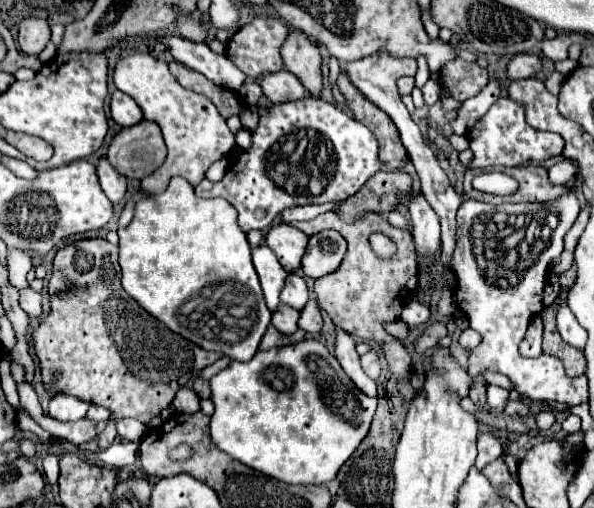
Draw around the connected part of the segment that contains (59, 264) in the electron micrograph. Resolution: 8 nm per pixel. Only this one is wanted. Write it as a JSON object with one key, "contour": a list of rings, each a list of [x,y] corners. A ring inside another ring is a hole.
{"contour":[[[100,238],[98,244],[92,240],[76,240],[60,248],[52,260],[52,278],[48,284],[52,310],[46,318],[40,320],[32,334],[34,354],[40,360],[42,374],[46,374],[50,366],[58,366],[58,370],[62,370],[62,378],[58,378],[58,386],[54,386],[50,396],[62,392],[112,410],[114,420],[136,418],[146,424],[154,414],[160,414],[172,404],[172,398],[180,386],[196,378],[202,368],[222,358],[222,352],[208,352],[198,344],[182,338],[180,334],[168,330],[160,320],[150,316],[124,292],[120,276],[118,246],[104,238]]]}

